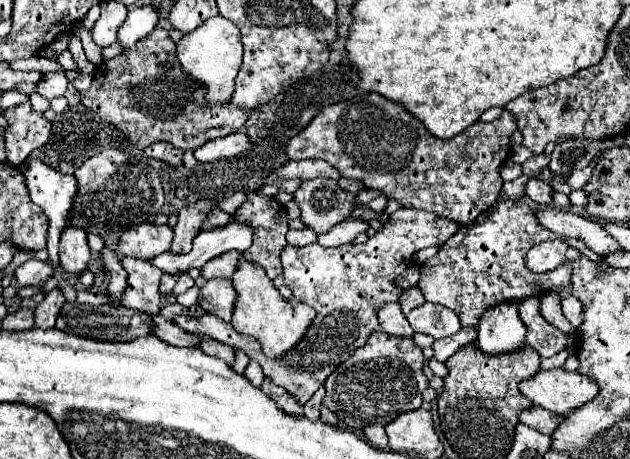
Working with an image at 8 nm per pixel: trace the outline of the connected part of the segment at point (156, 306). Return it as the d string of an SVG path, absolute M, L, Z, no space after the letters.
M123 258L121 264L129 274L129 280L127 280L129 286L121 298L121 304L125 308L133 308L149 316L159 314L161 310L159 280L163 272L151 266L149 262L137 260L137 258Z

